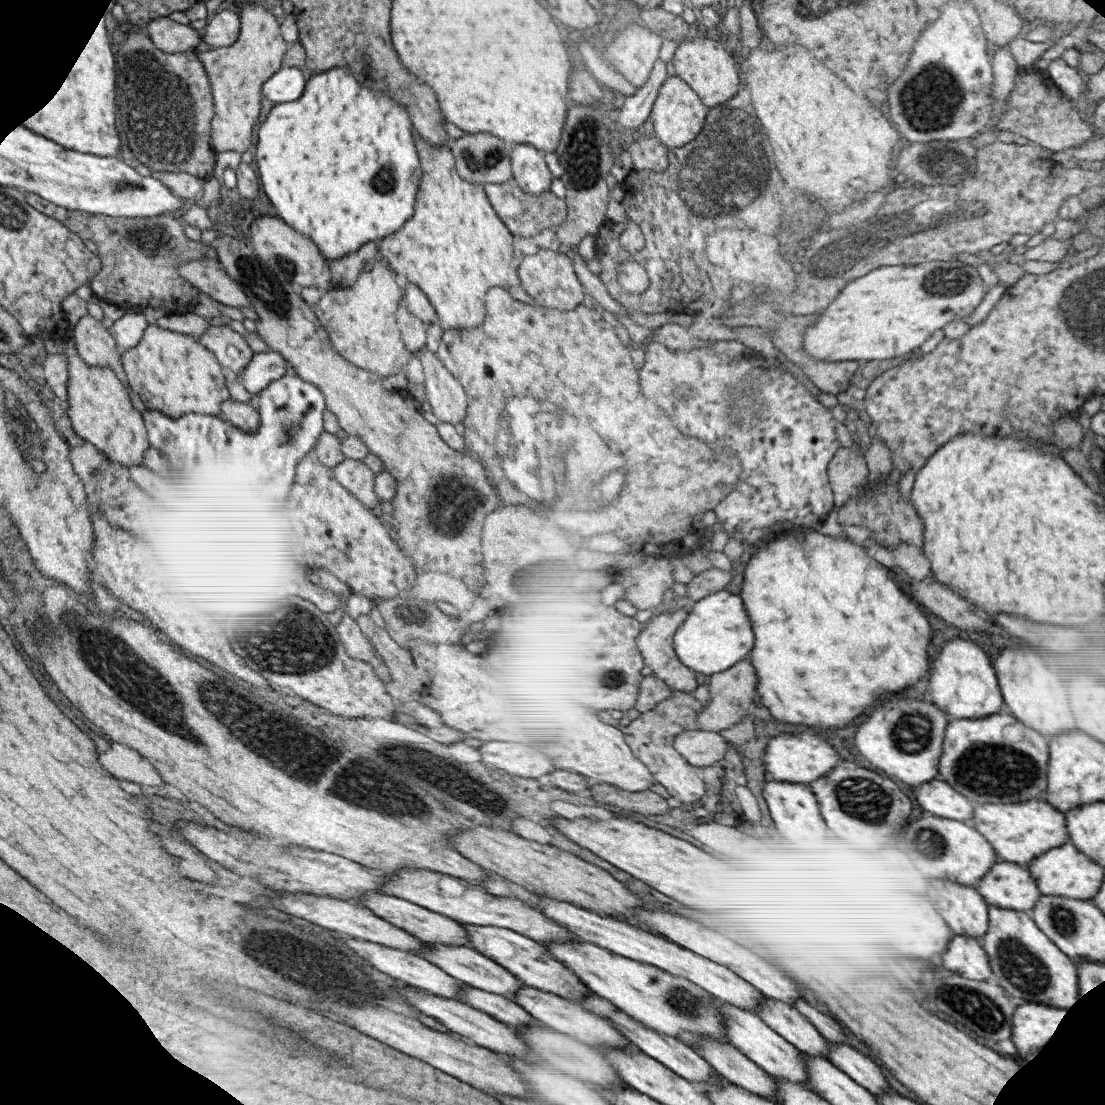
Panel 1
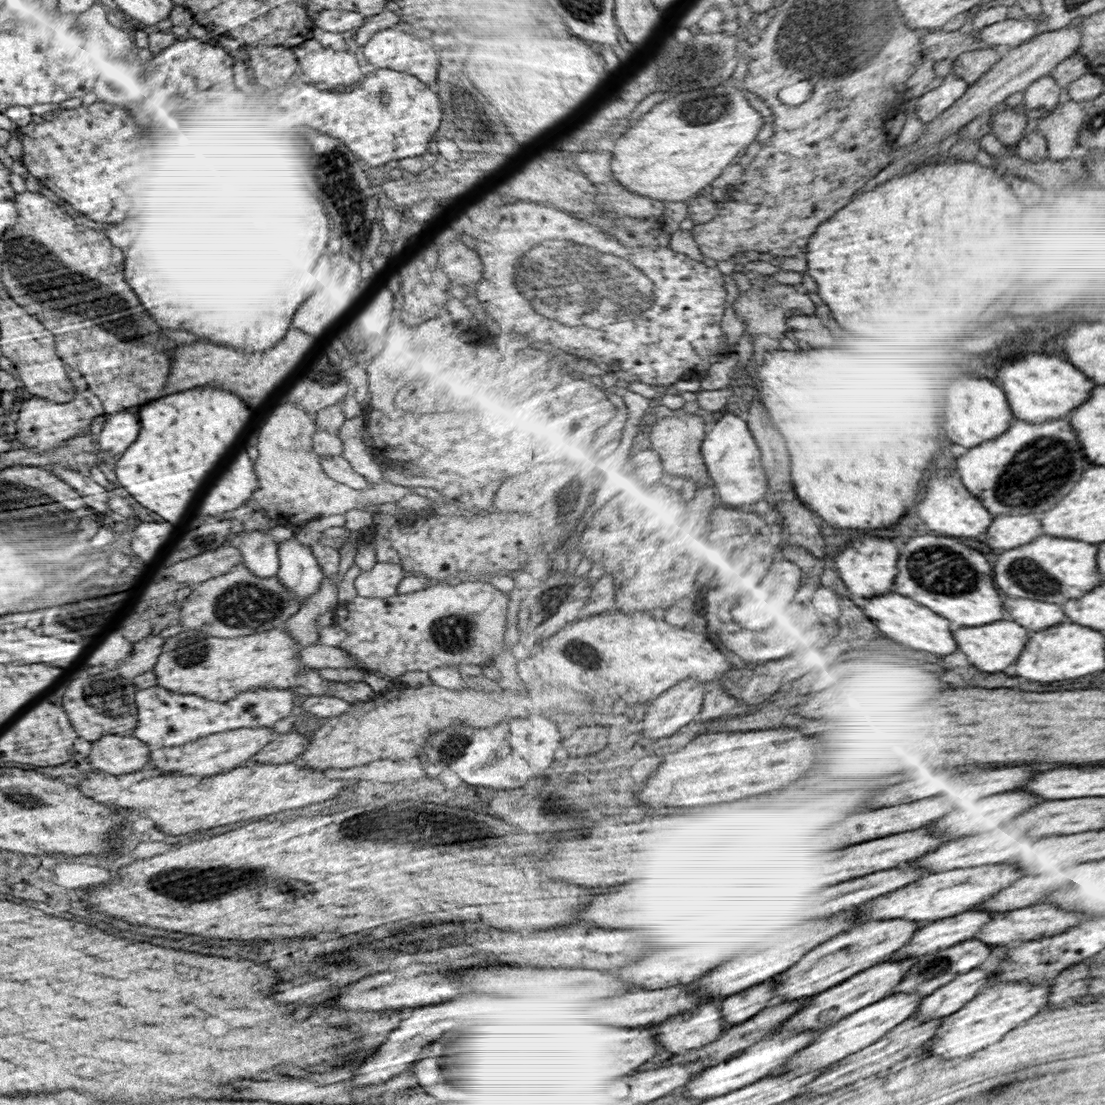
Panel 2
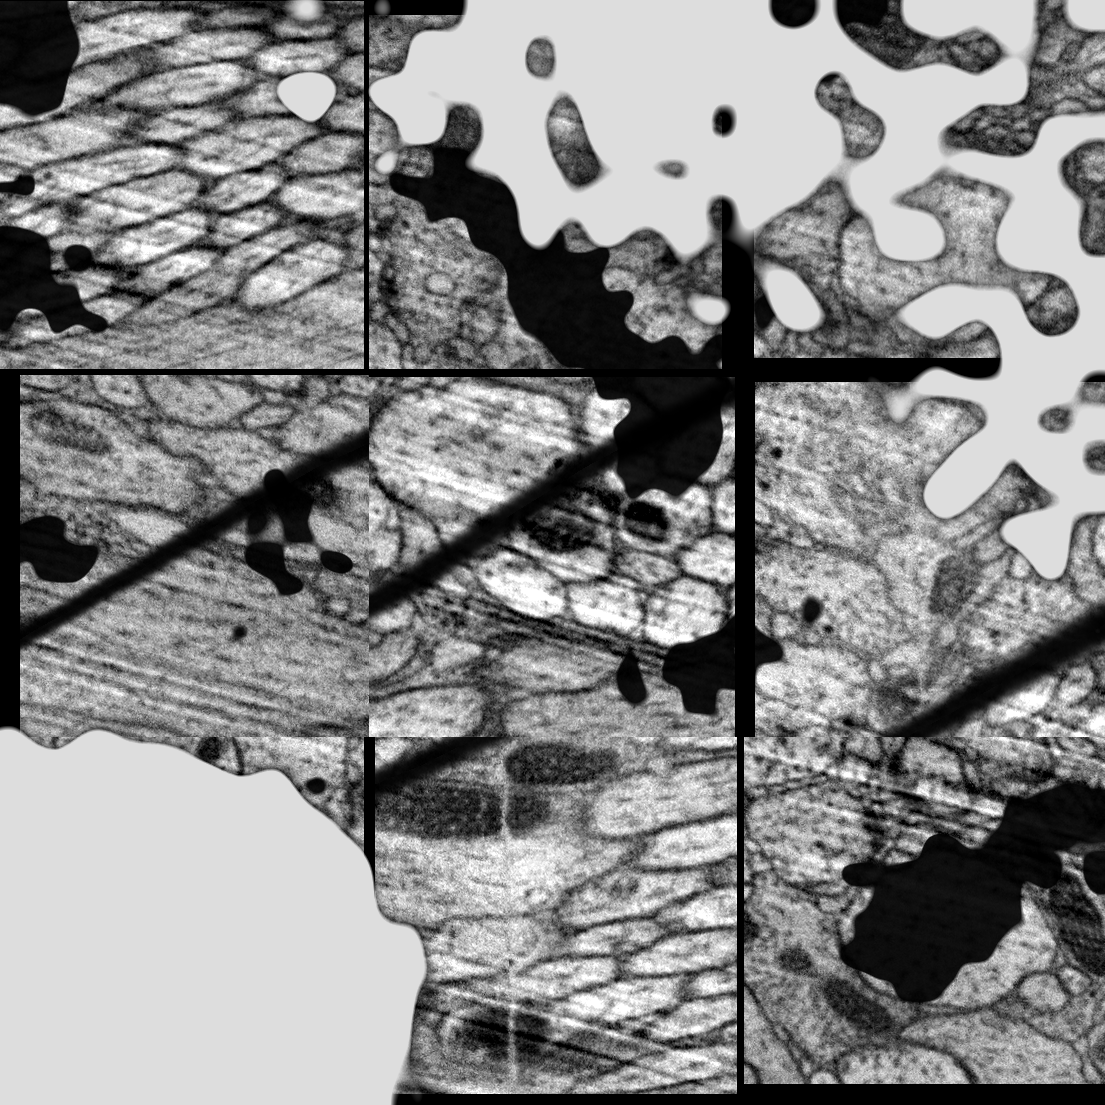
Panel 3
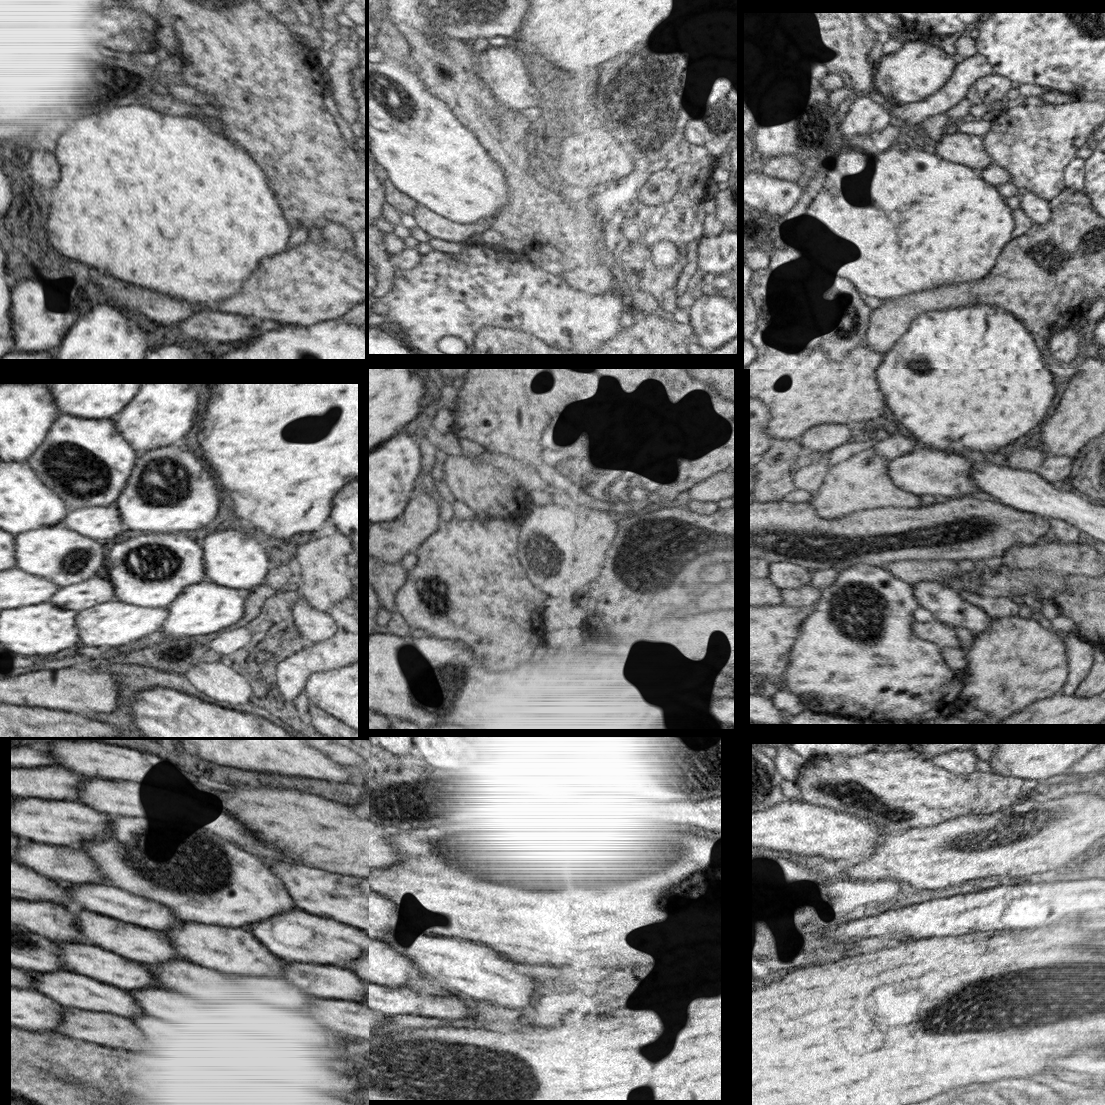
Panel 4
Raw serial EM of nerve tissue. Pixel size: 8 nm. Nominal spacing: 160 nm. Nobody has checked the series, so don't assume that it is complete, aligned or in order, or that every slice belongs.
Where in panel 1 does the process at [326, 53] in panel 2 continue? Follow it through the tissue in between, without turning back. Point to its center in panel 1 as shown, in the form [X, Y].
[632, 53]

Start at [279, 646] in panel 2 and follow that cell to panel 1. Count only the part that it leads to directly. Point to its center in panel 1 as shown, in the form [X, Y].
[169, 371]

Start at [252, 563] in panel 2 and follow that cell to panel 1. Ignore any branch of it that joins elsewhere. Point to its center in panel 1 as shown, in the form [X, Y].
[266, 367]

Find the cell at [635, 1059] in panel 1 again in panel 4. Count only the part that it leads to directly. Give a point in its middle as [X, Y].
[134, 944]

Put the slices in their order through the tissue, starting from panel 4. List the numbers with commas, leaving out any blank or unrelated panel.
4, 1, 3, 2

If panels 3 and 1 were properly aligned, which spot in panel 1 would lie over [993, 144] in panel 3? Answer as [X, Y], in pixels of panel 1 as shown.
[1101, 483]

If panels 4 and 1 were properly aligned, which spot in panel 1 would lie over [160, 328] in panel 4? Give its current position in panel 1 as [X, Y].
[982, 621]

